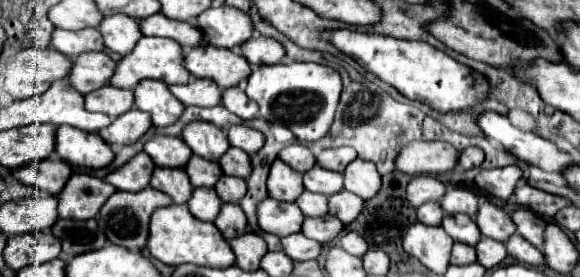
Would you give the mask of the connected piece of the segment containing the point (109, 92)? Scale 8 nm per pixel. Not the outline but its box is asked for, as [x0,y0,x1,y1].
[85,86,135,120]

